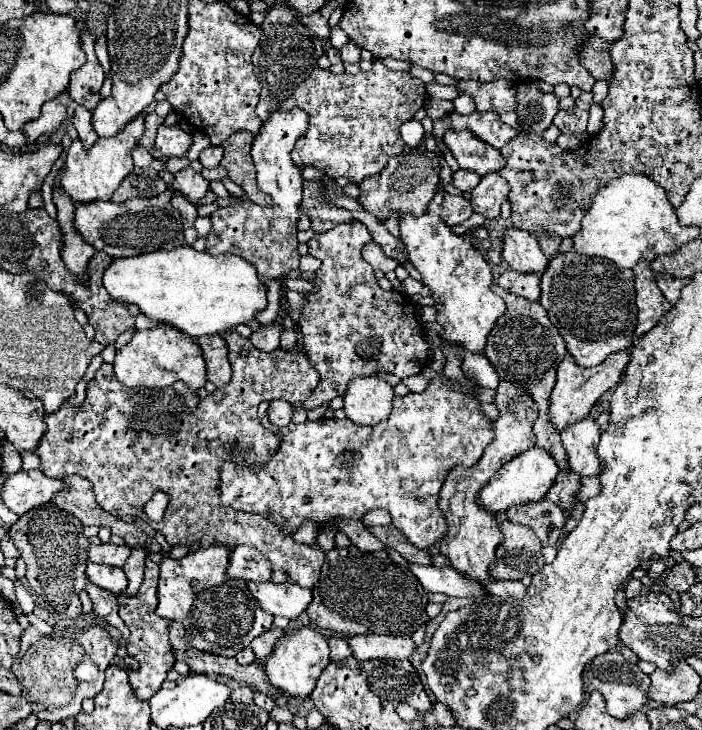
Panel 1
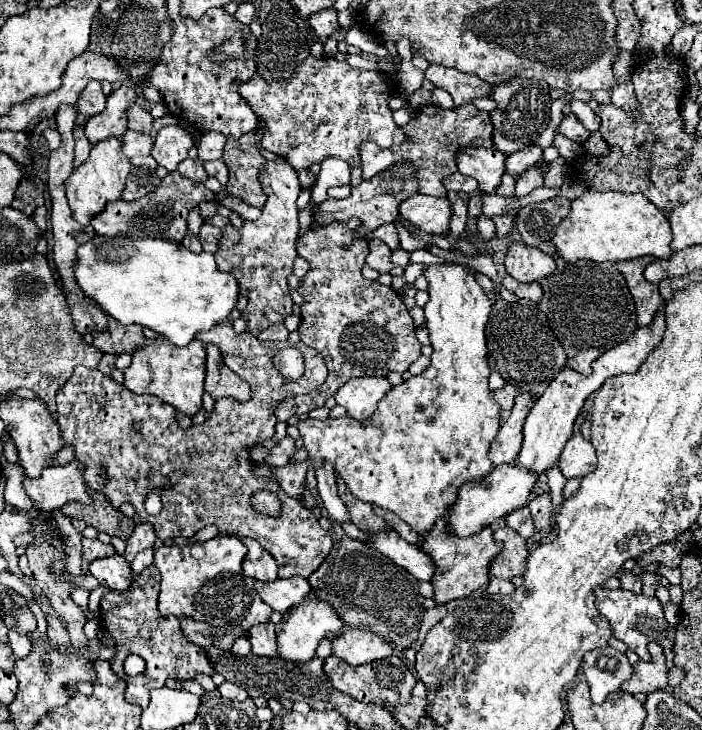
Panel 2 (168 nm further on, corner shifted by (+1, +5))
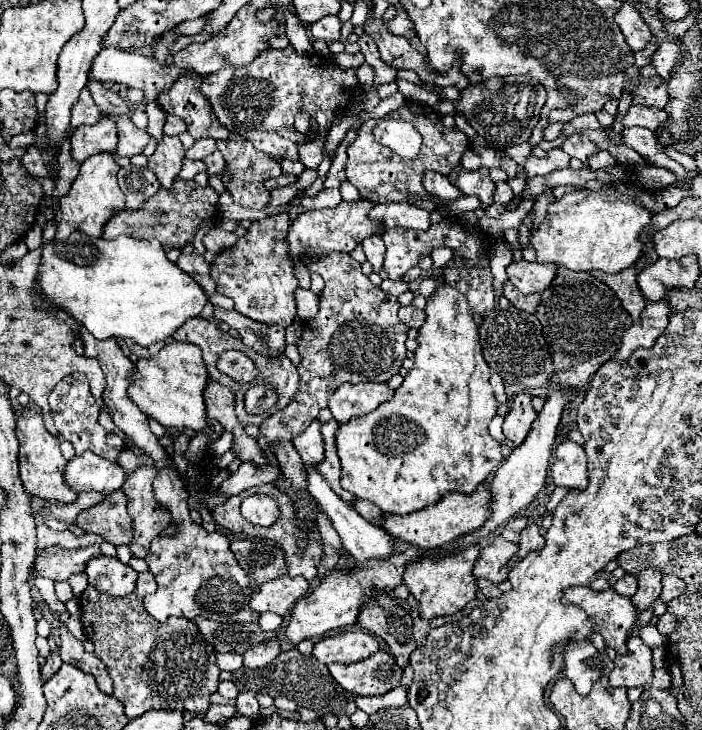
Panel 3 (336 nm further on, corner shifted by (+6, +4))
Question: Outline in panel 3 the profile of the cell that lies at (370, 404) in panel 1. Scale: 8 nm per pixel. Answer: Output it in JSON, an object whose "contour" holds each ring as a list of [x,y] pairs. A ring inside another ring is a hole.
{"contour":[[[364,382],[364,384],[342,384],[334,390],[328,400],[328,408],[332,416],[342,424],[352,416],[368,414],[370,410],[378,408],[382,402],[392,400],[394,390],[388,384]]]}

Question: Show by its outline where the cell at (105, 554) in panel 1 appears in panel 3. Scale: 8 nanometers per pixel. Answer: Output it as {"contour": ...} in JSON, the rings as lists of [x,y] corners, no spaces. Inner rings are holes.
{"contour":[[[86,546],[80,550],[66,550],[66,548],[46,548],[36,552],[34,570],[40,576],[50,580],[68,580],[72,574],[84,572],[84,566],[90,558],[100,556],[100,546]]]}

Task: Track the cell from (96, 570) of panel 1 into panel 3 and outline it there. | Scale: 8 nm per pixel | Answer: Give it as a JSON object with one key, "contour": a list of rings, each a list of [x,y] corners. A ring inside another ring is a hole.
{"contour":[[[112,556],[92,558],[86,566],[88,584],[110,596],[128,596],[136,586],[136,572]]]}

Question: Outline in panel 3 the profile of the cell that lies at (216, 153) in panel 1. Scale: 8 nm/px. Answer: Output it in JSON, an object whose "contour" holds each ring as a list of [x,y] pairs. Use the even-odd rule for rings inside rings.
{"contour":[[[200,138],[194,142],[194,146],[190,150],[186,150],[186,158],[194,158],[194,160],[204,160],[208,154],[212,154],[216,150],[216,140],[214,138]]]}

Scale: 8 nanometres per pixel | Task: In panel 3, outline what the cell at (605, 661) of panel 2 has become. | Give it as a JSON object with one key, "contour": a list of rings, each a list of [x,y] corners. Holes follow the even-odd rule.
{"contour":[[[590,642],[566,644],[564,660],[564,676],[572,680],[576,692],[582,696],[586,696],[586,692],[592,690],[594,682],[598,682],[602,676],[608,676],[614,670],[614,662],[608,658],[608,654],[596,650],[596,646]]]}

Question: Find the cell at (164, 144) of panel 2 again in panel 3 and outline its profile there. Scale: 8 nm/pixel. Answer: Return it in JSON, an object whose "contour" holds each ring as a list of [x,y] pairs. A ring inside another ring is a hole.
{"contour":[[[164,136],[156,146],[156,152],[148,160],[148,168],[156,174],[164,188],[172,188],[174,178],[180,172],[184,160],[184,148],[178,136]]]}

